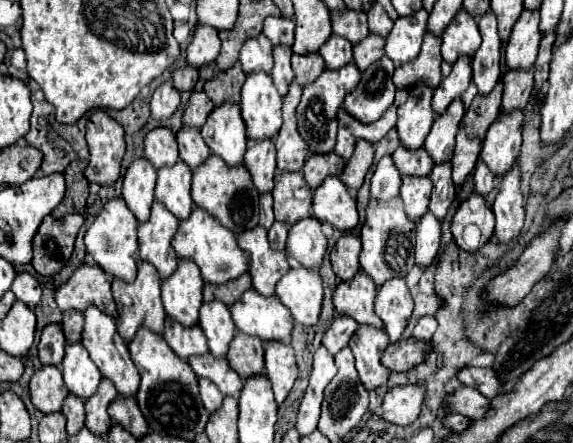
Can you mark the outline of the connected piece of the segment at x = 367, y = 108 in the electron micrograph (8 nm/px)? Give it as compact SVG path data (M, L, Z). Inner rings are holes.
M388 56L372 62L372 66L362 72L360 84L352 92L348 92L344 110L348 110L348 114L364 124L378 120L394 102L396 88L392 84L392 72L394 62Z

